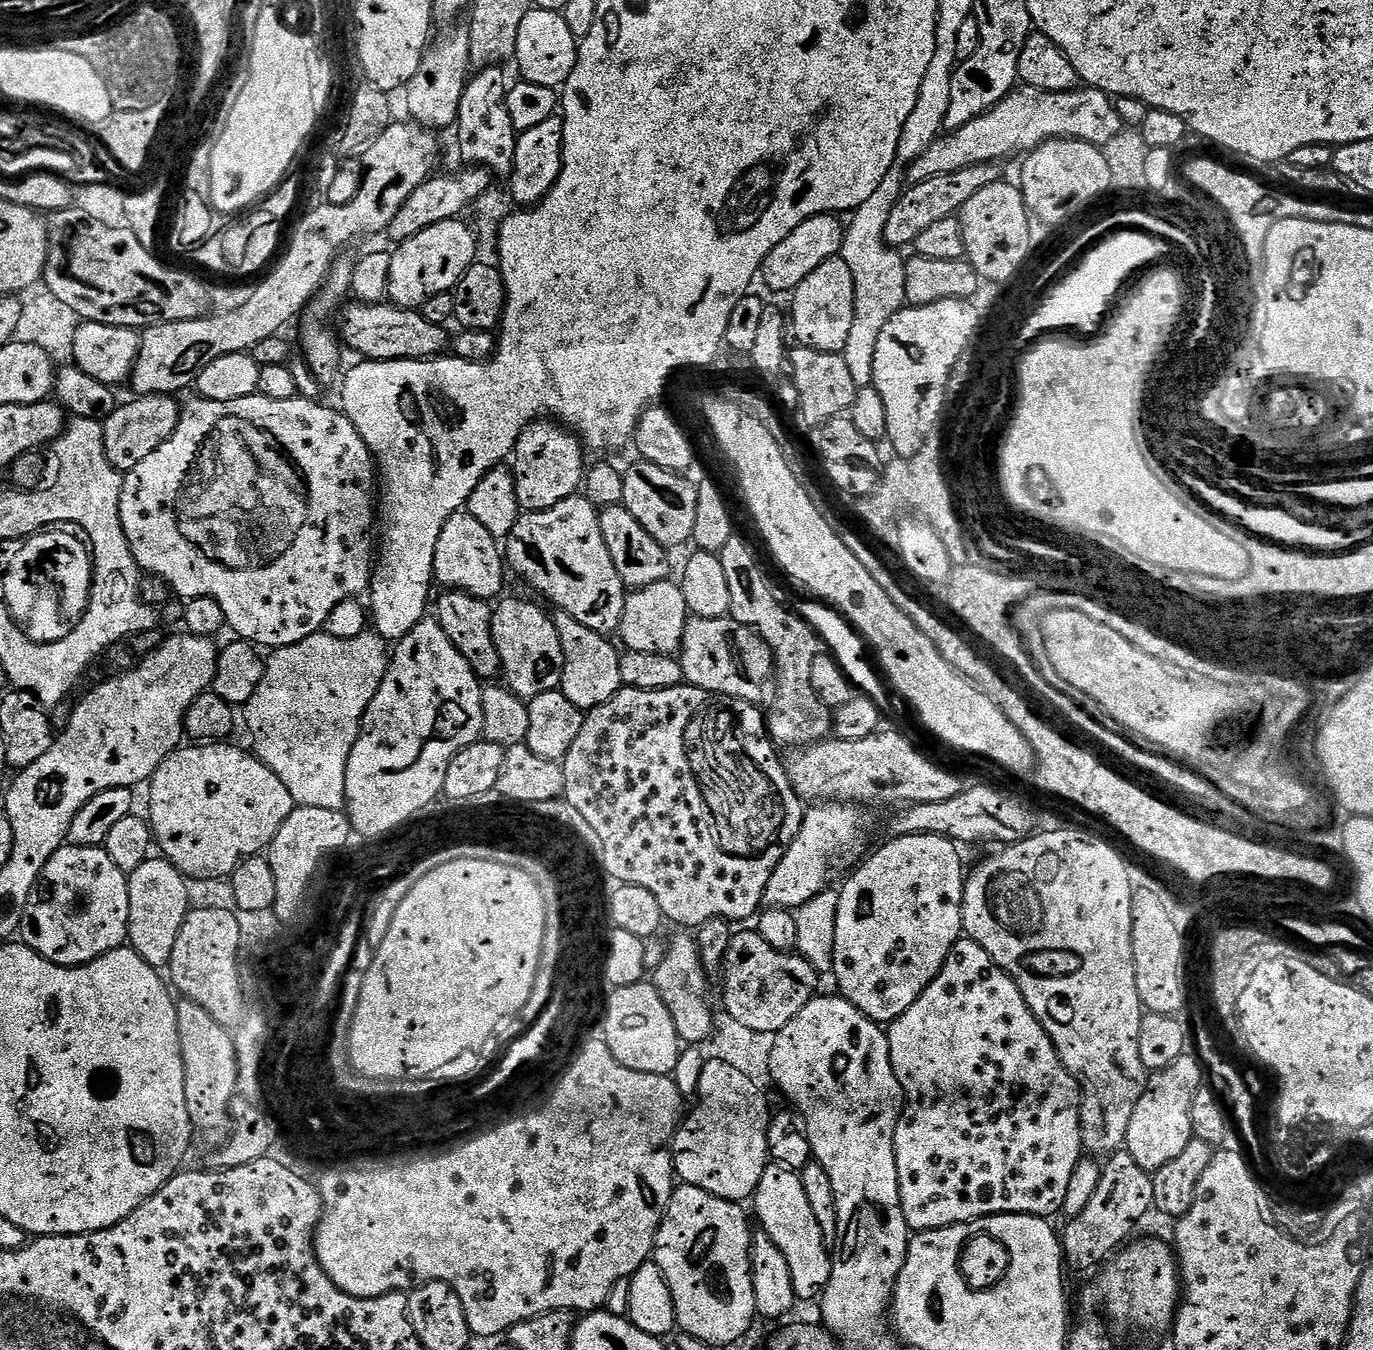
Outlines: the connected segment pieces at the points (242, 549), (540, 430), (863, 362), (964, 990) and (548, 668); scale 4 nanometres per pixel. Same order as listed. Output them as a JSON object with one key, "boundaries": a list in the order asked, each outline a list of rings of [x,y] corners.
{"boundaries":[[[[259,394],[238,398],[234,402],[214,402],[213,400],[205,400],[203,398],[195,399],[183,401],[180,410],[180,421],[174,430],[174,434],[170,434],[170,438],[166,438],[166,442],[162,442],[162,446],[158,446],[158,450],[154,450],[154,454],[149,454],[143,462],[138,462],[138,466],[134,466],[134,470],[123,473],[124,481],[122,482],[122,494],[118,502],[118,514],[120,515],[120,522],[126,542],[130,546],[138,567],[147,575],[149,572],[150,575],[157,576],[160,580],[165,580],[178,595],[184,596],[183,599],[185,601],[193,600],[194,598],[214,598],[214,602],[218,602],[218,606],[222,606],[225,625],[229,629],[233,628],[236,631],[235,635],[239,639],[253,646],[259,646],[261,649],[268,648],[267,650],[294,646],[294,642],[302,642],[302,638],[310,638],[314,633],[321,631],[326,618],[330,615],[330,610],[334,610],[338,603],[343,600],[363,597],[369,591],[374,567],[374,485],[378,480],[378,472],[374,467],[372,452],[366,446],[366,442],[362,442],[362,434],[358,434],[358,430],[354,430],[350,418],[346,418],[343,411],[337,410],[335,407],[333,407],[334,409],[327,408],[326,405],[322,404],[323,402],[301,398],[295,400],[275,400],[274,398],[266,398]]],[[[541,418],[526,425],[510,457],[521,513],[550,510],[550,506],[558,506],[558,502],[577,495],[586,471],[584,452],[586,448],[580,437],[559,422]]],[[[893,166],[882,178],[882,186],[862,202],[850,216],[844,230],[844,241],[840,259],[850,266],[854,274],[854,323],[842,355],[846,358],[846,367],[850,369],[857,388],[871,388],[874,378],[874,350],[878,347],[878,337],[886,322],[894,318],[905,307],[906,278],[904,274],[905,257],[897,249],[884,241],[886,222],[890,219],[890,210],[906,187],[906,172],[903,167]]],[[[961,938],[950,950],[942,970],[922,990],[918,1002],[906,1010],[886,1028],[890,1046],[890,1062],[900,1083],[902,1093],[902,1115],[896,1131],[896,1161],[898,1162],[898,1186],[902,1214],[913,1233],[929,1232],[939,1228],[949,1228],[955,1224],[968,1224],[983,1216],[1003,1216],[1005,1212],[1017,1212],[1027,1216],[1051,1217],[1051,1212],[1059,1213],[1064,1207],[1066,1190],[1070,1187],[1070,1174],[1082,1159],[1080,1143],[1080,1109],[1082,1097],[1080,1089],[1069,1072],[1062,1066],[1046,1030],[1022,998],[1018,986],[1004,973],[978,946],[978,942]]],[[[503,600],[495,605],[492,614],[492,637],[500,659],[503,683],[525,702],[546,691],[559,689],[564,655],[555,619],[528,600]]]]}

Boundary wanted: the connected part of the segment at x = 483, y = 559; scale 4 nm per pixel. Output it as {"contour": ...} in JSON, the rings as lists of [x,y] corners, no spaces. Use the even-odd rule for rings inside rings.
{"contour":[[[461,510],[442,526],[442,534],[438,534],[438,546],[434,550],[435,583],[441,584],[441,589],[468,592],[479,600],[491,601],[492,596],[499,597],[504,588],[504,572],[506,560],[502,555],[502,548],[492,537],[490,530],[478,522],[478,518],[471,516],[467,510]]]}

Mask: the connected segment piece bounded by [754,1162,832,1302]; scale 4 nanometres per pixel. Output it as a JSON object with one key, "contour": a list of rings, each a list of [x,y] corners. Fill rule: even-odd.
{"contour":[[[775,1162],[769,1163],[762,1174],[762,1182],[758,1182],[756,1187],[755,1204],[756,1216],[764,1227],[761,1228],[763,1235],[770,1237],[774,1246],[782,1250],[790,1265],[790,1278],[794,1282],[797,1301],[815,1301],[832,1277],[832,1257],[829,1244],[822,1238],[822,1226],[818,1226],[814,1210],[810,1210],[806,1190],[802,1190],[799,1171],[792,1171]]]}

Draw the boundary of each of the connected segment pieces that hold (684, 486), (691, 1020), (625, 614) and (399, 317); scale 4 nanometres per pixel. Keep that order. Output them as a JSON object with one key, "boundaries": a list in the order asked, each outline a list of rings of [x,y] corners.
{"boundaries":[[[[647,462],[639,463],[623,469],[624,508],[630,510],[634,518],[638,518],[638,526],[642,526],[642,530],[646,530],[646,534],[650,534],[650,538],[654,538],[664,549],[680,548],[684,543],[687,545],[692,539],[694,518],[698,510],[697,485],[691,484],[687,475]]],[[[680,934],[668,944],[656,973],[651,973],[650,980],[661,995],[666,1009],[674,1020],[674,1029],[679,1039],[688,1046],[703,1045],[703,1040],[714,1032],[712,1024],[712,1004],[708,1001],[708,976],[704,964],[700,961],[700,952],[696,949],[696,941],[691,935]]],[[[669,578],[645,588],[629,591],[624,598],[618,636],[624,639],[627,651],[650,651],[654,654],[672,654],[679,649],[680,638],[688,624],[690,613],[679,583]]],[[[391,302],[350,304],[343,309],[344,317],[340,320],[338,332],[343,343],[347,347],[349,344],[360,355],[357,357],[364,360],[430,360],[449,347],[449,333],[444,333],[445,329],[441,325],[426,322],[426,318],[419,311],[398,308]]]]}

